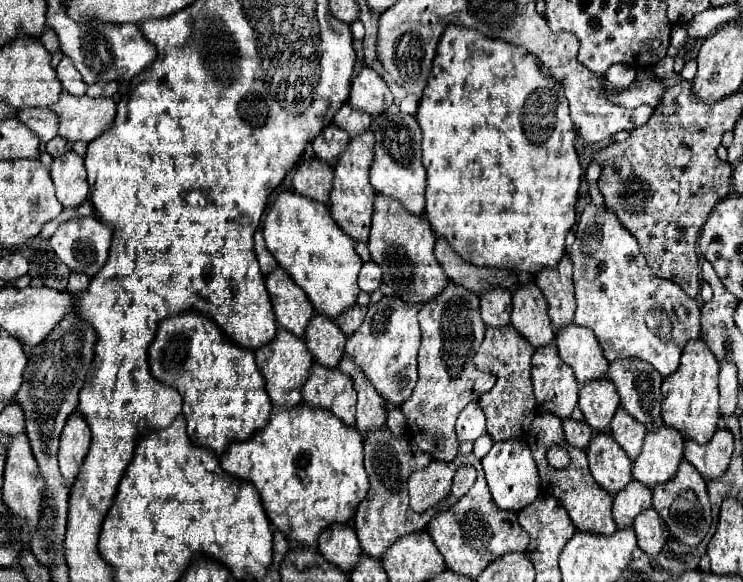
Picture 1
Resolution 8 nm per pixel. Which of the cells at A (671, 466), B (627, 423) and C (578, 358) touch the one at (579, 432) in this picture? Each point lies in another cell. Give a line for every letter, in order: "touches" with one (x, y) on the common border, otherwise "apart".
A: apart
B: apart
C: apart

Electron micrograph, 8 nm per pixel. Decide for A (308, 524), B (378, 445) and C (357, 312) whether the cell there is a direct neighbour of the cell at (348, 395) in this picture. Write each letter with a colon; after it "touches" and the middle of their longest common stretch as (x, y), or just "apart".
A: touches (331, 413)
B: apart
C: apart

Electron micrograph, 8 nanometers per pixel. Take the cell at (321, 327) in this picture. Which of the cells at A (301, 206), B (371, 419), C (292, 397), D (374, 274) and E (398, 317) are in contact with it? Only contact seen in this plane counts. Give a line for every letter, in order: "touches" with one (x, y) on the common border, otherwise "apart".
A: touches (326, 316)
B: touches (340, 361)
C: touches (308, 350)
D: apart
E: touches (344, 345)

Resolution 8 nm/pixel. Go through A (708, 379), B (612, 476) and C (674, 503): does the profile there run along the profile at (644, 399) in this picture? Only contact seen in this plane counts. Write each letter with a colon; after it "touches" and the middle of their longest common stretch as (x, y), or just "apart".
A: touches (662, 401)
B: apart
C: apart

